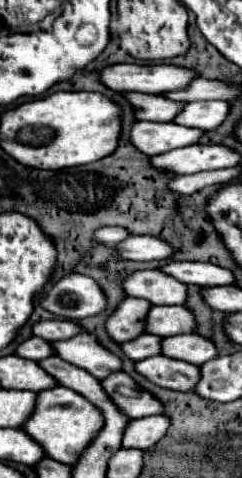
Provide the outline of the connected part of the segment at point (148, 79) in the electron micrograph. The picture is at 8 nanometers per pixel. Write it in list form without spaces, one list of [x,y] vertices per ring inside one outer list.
[[[111,65],[101,71],[101,81],[113,91],[141,91],[141,93],[169,93],[191,85],[191,79],[199,79],[199,73],[179,65]]]

